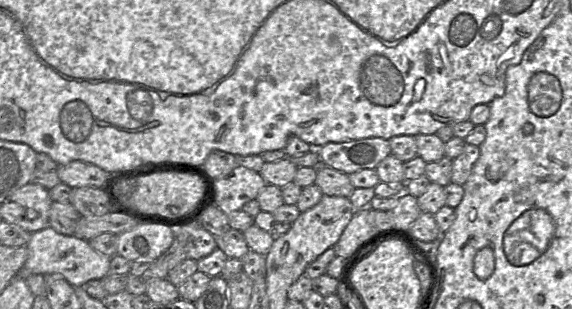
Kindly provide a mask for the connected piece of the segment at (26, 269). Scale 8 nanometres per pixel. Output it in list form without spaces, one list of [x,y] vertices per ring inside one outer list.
[[[50,226],[42,230],[36,231],[35,233],[32,233],[31,239],[26,245],[26,247],[28,249],[28,258],[23,265],[21,271],[16,276],[25,278],[25,280],[26,277],[31,274],[60,274],[69,284],[77,288],[82,287],[86,282],[90,280],[102,280],[108,275],[109,272],[111,257],[93,249],[90,246],[89,241],[77,238],[75,236],[68,236],[58,233]]]

